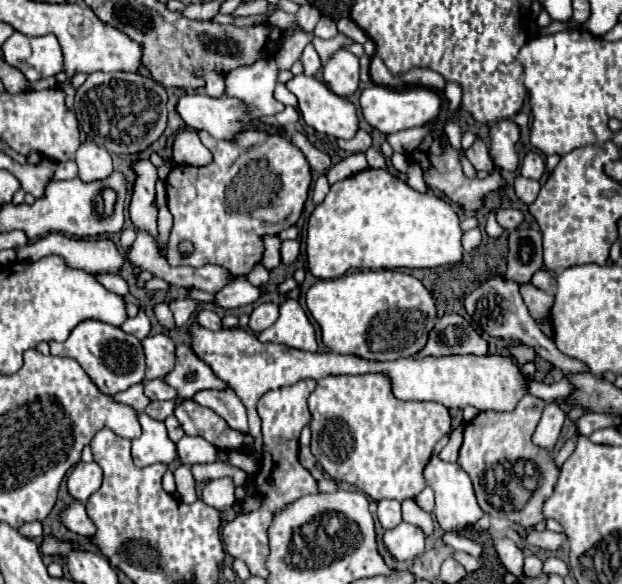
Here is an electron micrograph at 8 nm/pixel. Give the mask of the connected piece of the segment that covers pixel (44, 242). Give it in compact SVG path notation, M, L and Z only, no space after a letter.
M48 234L30 242L18 252L18 258L22 262L34 262L52 254L62 256L72 268L80 268L90 274L116 272L124 262L122 252L108 238L80 240L64 234Z

